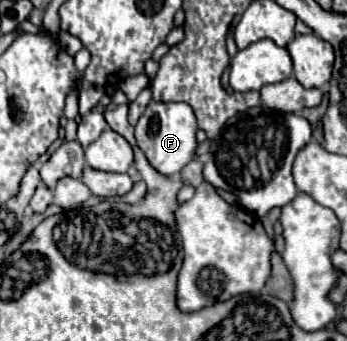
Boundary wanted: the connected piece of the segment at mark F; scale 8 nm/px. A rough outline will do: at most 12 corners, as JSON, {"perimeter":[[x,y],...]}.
{"perimeter":[[150,102],[134,130],[150,166],[178,174],[198,126],[184,102]]}

